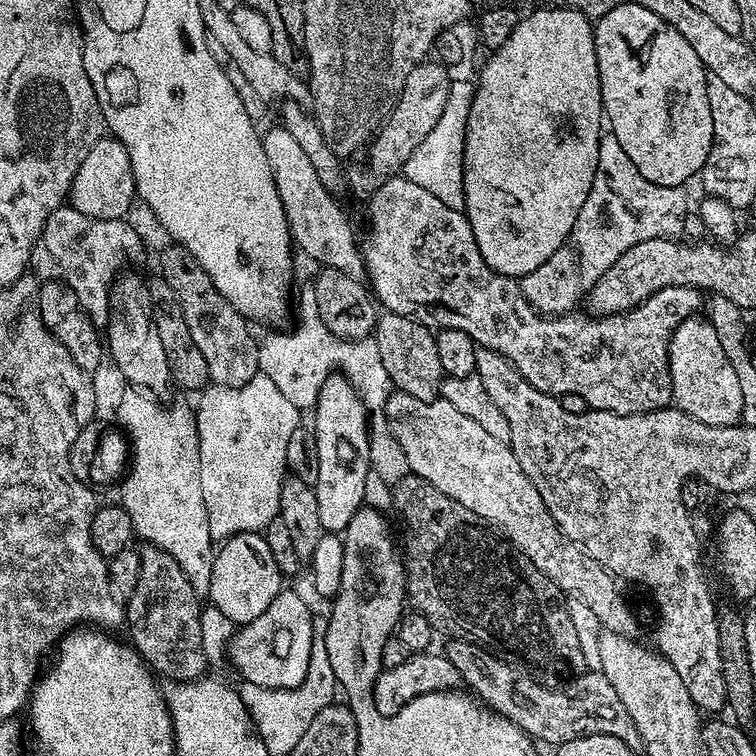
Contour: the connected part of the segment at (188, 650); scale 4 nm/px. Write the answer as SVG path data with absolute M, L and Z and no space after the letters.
M149 543L143 547L138 552L138 586L130 589L132 597L126 600L127 639L153 673L161 672L168 676L164 678L176 682L201 679L205 675L204 668L206 669L199 624L201 601L191 588L188 577L170 554Z

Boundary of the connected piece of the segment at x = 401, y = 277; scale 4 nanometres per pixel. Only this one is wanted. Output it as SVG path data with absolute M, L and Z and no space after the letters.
M402 174L391 176L378 186L378 190L374 190L366 208L368 237L362 240L364 271L371 295L383 309L399 316L411 316L433 330L462 330L480 348L489 348L505 356L516 367L518 374L530 382L530 386L548 396L559 398L562 394L578 394L586 398L589 409L617 412L619 416L653 412L673 403L668 343L683 320L700 312L701 289L686 286L663 288L650 294L646 302L629 312L613 316L595 317L573 310L566 316L543 317L529 306L513 277L498 274L486 266L478 250L478 242L474 242L474 230L470 230L470 222L463 211L446 206L442 198L434 198L434 194L430 194L430 190L422 190L418 182L410 182L410 178Z

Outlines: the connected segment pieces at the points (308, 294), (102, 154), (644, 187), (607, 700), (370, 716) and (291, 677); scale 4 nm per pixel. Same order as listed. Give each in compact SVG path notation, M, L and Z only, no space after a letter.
M310 282L299 287L298 320L296 328L290 332L274 330L257 345L257 369L270 378L284 397L301 410L315 407L320 392L320 382L330 376L335 369L348 377L356 387L362 388L366 382L366 352L357 341L332 338L331 333L321 322L318 302L315 301L314 288Z
M101 138L86 154L82 166L72 179L70 207L86 214L90 218L103 220L123 220L132 208L132 200L137 199L134 170L130 166L130 154L126 154L126 146L115 138Z
M601 135L594 186L590 186L590 194L586 194L582 210L578 210L578 222L574 222L570 237L576 249L581 277L588 282L602 278L602 274L606 274L606 270L610 270L610 266L614 266L614 262L638 242L663 236L679 237L690 210L684 191L683 187L671 188L646 182L646 178L642 178L642 174L638 174L625 158L622 146L618 146L618 138Z
M449 639L445 644L448 645L442 648L442 655L450 662L450 666L454 666L454 670L458 670L461 681L472 687L471 695L496 715L515 724L525 737L559 746L574 738L606 734L626 742L626 746L631 748L641 747L640 735L630 714L626 714L622 700L618 698L614 686L610 686L603 672L585 671L579 677L581 680L577 688L572 688L569 692L559 692L556 688L539 684L535 675L518 669L513 664L505 664L475 640Z
M361 507L342 534L341 586L333 597L330 620L323 633L326 652L330 656L330 666L333 667L336 683L350 700L347 700L346 706L351 710L358 730L363 730L365 726L377 725L377 720L381 720L383 717L378 713L377 707L372 701L372 688L384 669L381 662L382 650L385 649L386 642L393 637L396 624L403 615L406 604L403 561L398 557L393 535L391 538L390 530L381 515L383 513L377 509Z
M282 590L254 618L254 622L241 624L235 629L227 647L227 663L245 684L263 688L296 688L306 678L312 649L313 631L310 630L308 604L296 592Z

